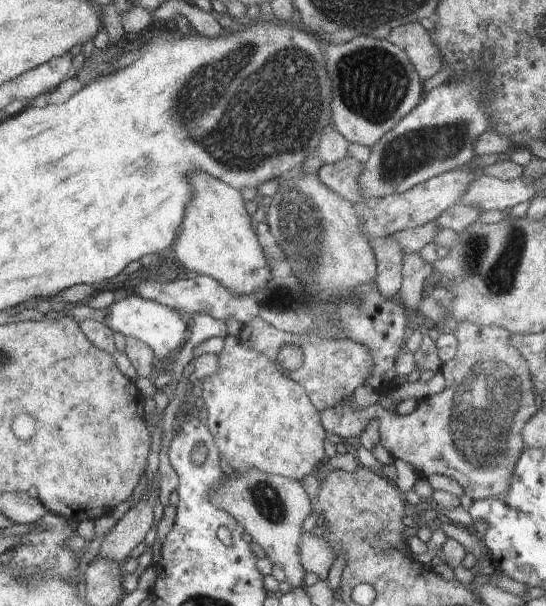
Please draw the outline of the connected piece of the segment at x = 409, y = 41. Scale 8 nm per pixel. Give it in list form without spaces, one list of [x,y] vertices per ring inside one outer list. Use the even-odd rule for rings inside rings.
[[[421,24],[397,27],[388,34],[387,40],[405,52],[422,81],[441,70],[440,54]]]

